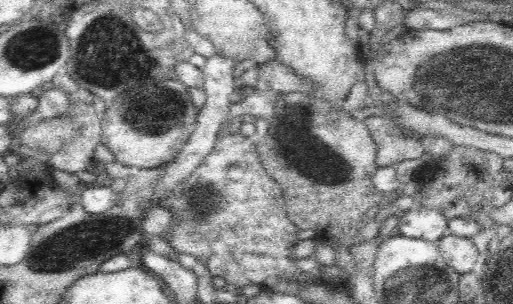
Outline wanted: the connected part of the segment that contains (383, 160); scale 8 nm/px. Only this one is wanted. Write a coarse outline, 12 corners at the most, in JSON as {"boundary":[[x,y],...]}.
{"boundary":[[388,116],[365,126],[376,143],[376,164],[392,167],[425,153],[419,139],[394,134]]}

